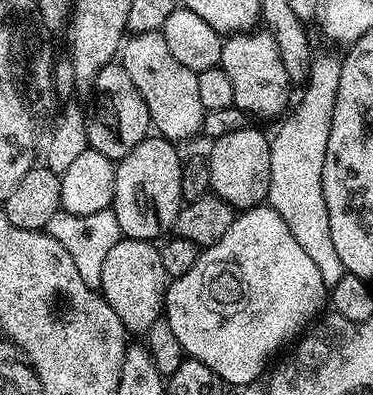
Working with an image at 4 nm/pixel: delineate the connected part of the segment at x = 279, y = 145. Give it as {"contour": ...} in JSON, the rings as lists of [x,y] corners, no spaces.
{"contour":[[[316,56],[311,62],[303,98],[291,118],[270,138],[269,204],[285,219],[293,239],[297,239],[305,255],[313,259],[321,279],[329,287],[344,275],[341,258],[333,248],[333,235],[329,232],[329,207],[325,203],[321,171],[325,167],[325,147],[329,147],[329,131],[333,123],[333,107],[341,79],[341,61],[335,57]]]}

